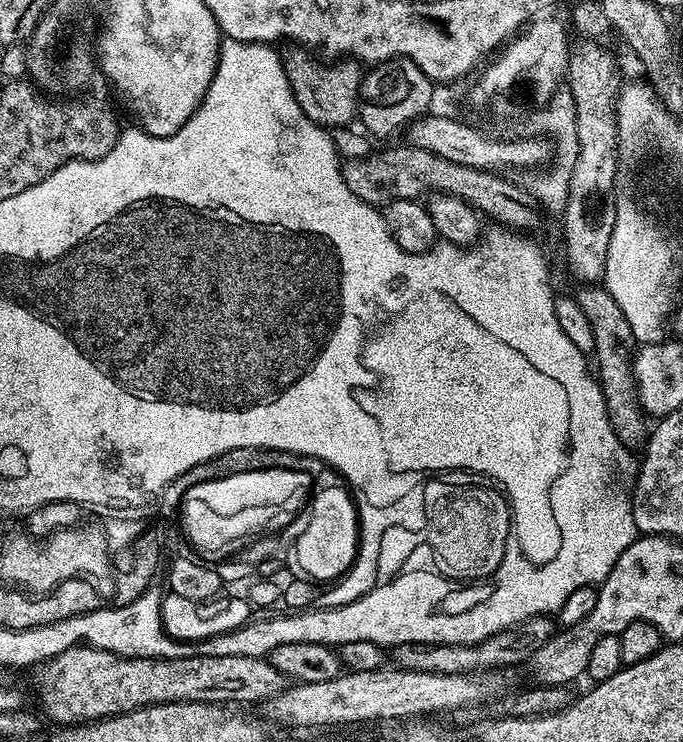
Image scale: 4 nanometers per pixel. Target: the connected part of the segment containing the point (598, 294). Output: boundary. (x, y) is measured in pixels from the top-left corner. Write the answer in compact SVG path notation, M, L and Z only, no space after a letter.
M589 284L583 289L585 292L575 293L578 306L582 306L582 314L586 314L590 322L590 330L594 332L596 351L594 359L600 363L600 376L598 375L598 387L604 392L604 401L608 407L608 417L612 428L616 431L617 441L624 446L632 446L632 443L640 436L644 428L645 417L637 403L635 383L630 365L630 349L628 343L632 340L632 324L625 305L620 304L600 284Z

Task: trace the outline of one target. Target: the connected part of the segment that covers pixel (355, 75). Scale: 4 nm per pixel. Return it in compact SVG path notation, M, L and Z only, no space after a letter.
M292 50L284 52L282 59L286 78L290 82L290 90L306 118L310 118L321 128L347 128L357 119L360 110L360 81L362 68L356 62L331 63L317 58L308 50Z

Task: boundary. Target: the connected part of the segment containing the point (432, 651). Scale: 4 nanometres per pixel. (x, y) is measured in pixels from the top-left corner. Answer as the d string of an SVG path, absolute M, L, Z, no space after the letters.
M532 616L529 620L524 620L521 624L516 624L512 628L502 630L498 634L483 640L478 644L397 644L391 649L396 658L395 667L405 668L411 672L425 672L426 674L476 674L487 670L500 670L510 664L520 664L523 660L531 661L536 652L554 635L554 624L548 616Z

